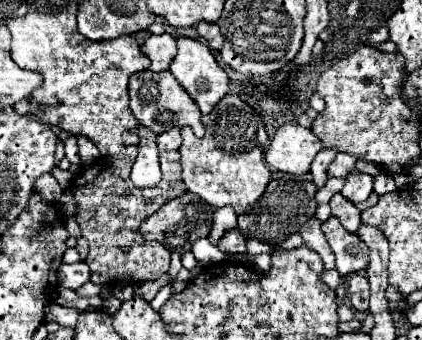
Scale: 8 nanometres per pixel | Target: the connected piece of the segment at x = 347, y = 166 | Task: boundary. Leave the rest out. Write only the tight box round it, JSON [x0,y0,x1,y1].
[327,153,355,179]

